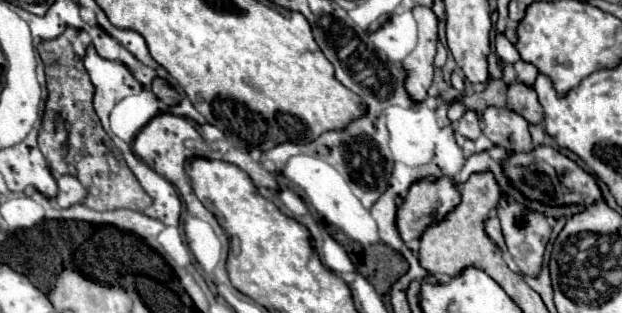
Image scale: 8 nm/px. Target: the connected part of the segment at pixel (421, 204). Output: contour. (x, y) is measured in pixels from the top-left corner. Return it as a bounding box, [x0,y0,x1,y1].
[398,176,460,242]

